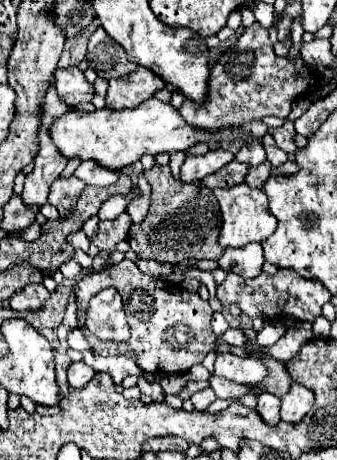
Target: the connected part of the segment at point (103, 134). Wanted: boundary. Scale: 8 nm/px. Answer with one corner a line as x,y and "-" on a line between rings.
157,98
145,100
133,110
95,110
95,112
85,112
79,108
73,108
71,112
65,112
57,120
51,122
49,136
55,142
57,150
61,156
67,160
79,158
79,160
95,160
103,168
111,170
121,170
125,166
135,164
143,154
161,154
161,152
173,152
173,150
187,150
197,142
213,142
213,140
233,140
237,136
253,136
261,138
267,134
267,124
261,120
247,122
243,126
235,128
223,128
217,132
205,132
205,130
195,130
189,124
183,122
179,112
169,104
161,102

